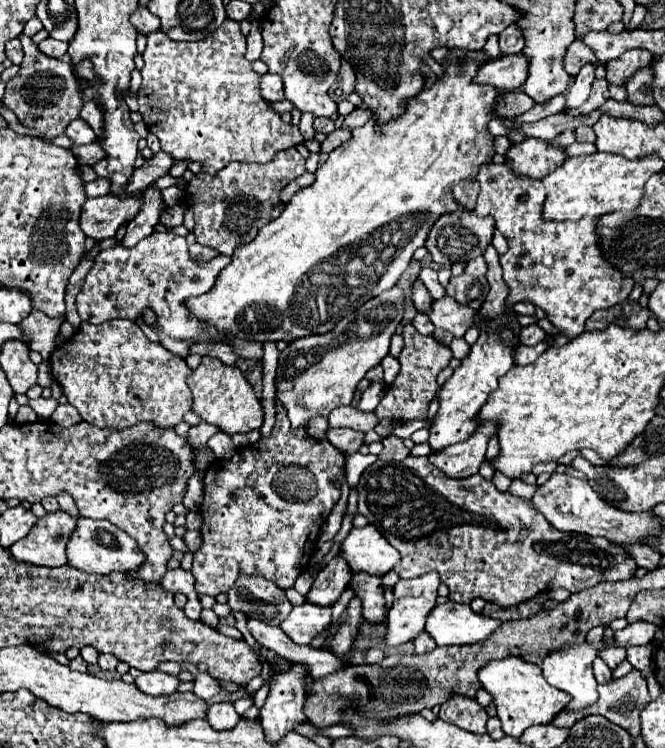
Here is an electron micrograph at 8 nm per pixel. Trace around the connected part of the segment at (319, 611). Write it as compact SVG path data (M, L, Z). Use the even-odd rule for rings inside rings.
M313 604L295 606L285 622L281 622L281 630L295 644L309 644L319 632L323 632L331 622L331 608L321 608Z

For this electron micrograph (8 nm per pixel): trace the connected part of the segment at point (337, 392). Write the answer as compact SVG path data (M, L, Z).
M393 286L345 316L329 334L301 338L279 354L275 388L277 398L281 398L281 404L287 408L293 428L305 424L313 416L329 416L337 406L351 404L355 388L365 378L367 370L381 364L389 354L391 336L403 320L403 306L405 292Z

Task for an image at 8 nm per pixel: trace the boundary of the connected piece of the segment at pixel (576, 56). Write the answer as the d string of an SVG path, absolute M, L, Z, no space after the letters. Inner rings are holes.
M573 42L569 46L569 54L565 56L565 70L571 74L571 76L577 76L579 70L585 66L585 64L593 64L593 66L601 66L601 62L595 58L593 50L589 50L589 46L585 46L583 42Z

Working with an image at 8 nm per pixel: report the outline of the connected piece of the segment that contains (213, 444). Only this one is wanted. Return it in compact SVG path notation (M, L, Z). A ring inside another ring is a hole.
M217 432L215 436L211 436L211 440L209 440L209 448L211 448L211 452L215 454L215 458L229 458L231 454L235 454L235 444L233 444L233 440L227 436L227 434L221 434L221 432Z

